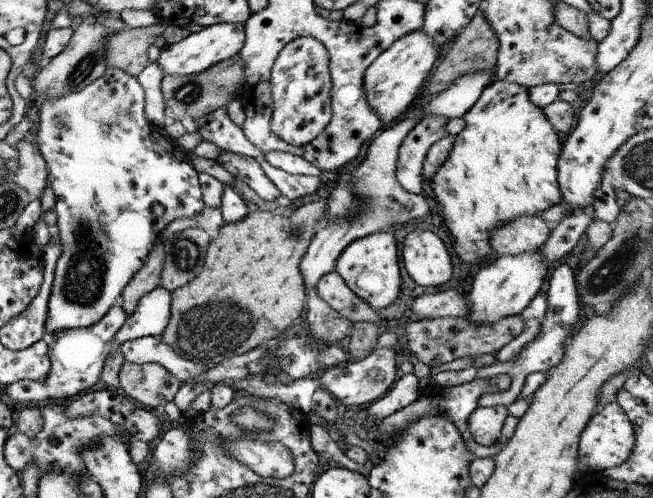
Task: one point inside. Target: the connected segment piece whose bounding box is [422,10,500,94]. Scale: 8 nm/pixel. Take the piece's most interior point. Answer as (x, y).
(476, 48)

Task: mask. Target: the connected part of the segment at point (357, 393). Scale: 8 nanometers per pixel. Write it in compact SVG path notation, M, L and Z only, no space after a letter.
M376 347L372 354L359 362L345 363L326 369L320 381L322 387L340 403L342 409L350 405L371 404L382 398L391 389L399 362L398 355L392 350L392 347Z

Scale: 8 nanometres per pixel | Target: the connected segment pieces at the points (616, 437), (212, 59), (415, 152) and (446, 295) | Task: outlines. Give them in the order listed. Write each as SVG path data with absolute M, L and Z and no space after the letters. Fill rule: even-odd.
M618 402L608 403L592 416L588 426L580 434L578 466L582 471L586 467L603 470L620 466L631 455L634 442L634 427L624 410Z
M218 23L200 30L200 32L190 33L186 38L178 43L166 44L160 51L158 66L162 68L164 76L178 75L186 76L200 74L208 70L210 66L218 64L228 58L238 55L245 41L245 24Z
M426 116L420 120L399 146L398 168L396 178L404 190L420 195L424 187L423 162L430 147L444 138L448 132L446 124L450 118L446 116Z
M453 289L418 296L412 299L409 308L418 314L420 319L466 317L470 314L468 297Z

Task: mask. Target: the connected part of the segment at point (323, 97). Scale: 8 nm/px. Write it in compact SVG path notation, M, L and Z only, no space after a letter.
M296 38L280 50L272 66L272 100L269 124L284 142L299 147L310 144L332 120L329 58L322 42L313 38Z

